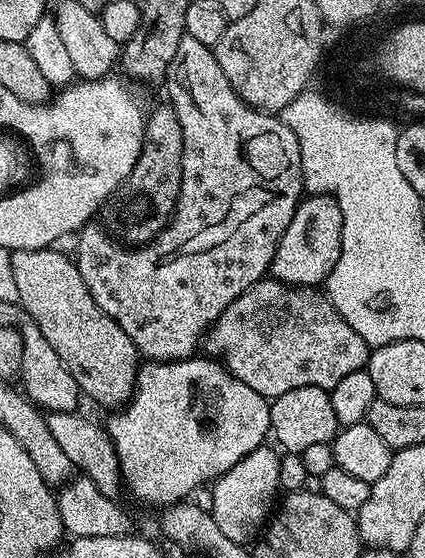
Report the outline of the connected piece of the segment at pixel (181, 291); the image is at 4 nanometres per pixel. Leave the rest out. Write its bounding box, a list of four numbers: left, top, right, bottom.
[75,35,303,361]

